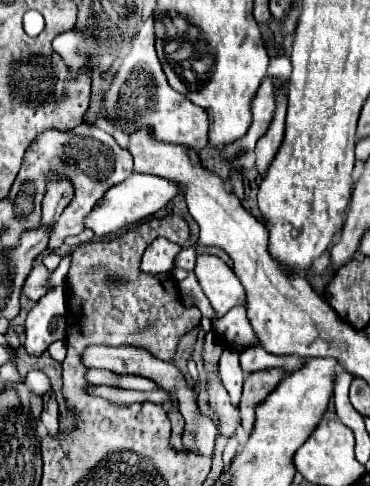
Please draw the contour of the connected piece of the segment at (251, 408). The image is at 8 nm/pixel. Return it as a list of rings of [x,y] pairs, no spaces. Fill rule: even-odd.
[[[279,368],[261,370],[249,374],[249,378],[245,380],[239,412],[241,412],[241,426],[247,434],[251,434],[255,424],[255,406],[259,406],[259,402],[263,402],[263,398],[267,398],[267,394],[271,394],[271,390],[281,382],[281,374],[283,370]]]

